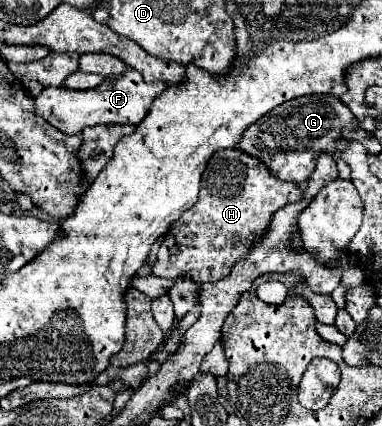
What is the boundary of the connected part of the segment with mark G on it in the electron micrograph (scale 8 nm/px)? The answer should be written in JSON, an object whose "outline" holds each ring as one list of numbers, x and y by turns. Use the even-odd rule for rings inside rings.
{"outline":[[311,94,283,102,277,110,265,114,261,122,255,122,245,130,237,148,261,158,261,162,265,162,273,174,279,174,281,180,303,182,313,174,315,162,321,154,333,156,337,152,343,130,357,130,357,126,355,116,339,98,329,94]]}

